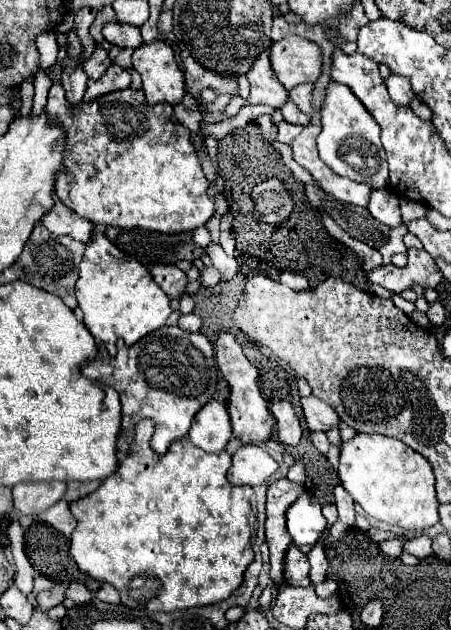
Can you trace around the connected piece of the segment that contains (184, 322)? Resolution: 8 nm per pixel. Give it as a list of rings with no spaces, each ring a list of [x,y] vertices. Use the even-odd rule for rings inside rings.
[[[194,313],[180,315],[180,319],[178,319],[178,327],[184,329],[184,331],[200,331],[200,319],[198,319]]]

